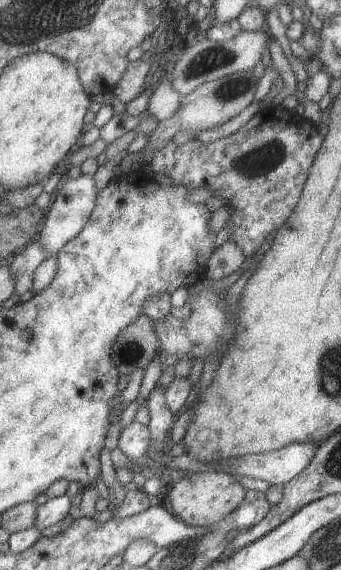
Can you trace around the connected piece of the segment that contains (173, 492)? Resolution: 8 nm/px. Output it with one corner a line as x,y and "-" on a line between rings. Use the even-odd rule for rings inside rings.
188,471
184,478
173,482
165,490
171,510
184,524
195,527
211,527
229,514
241,503
245,490
233,474
219,472
194,473

